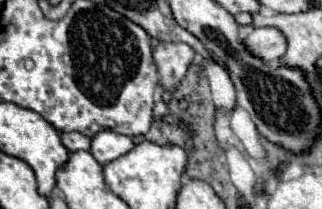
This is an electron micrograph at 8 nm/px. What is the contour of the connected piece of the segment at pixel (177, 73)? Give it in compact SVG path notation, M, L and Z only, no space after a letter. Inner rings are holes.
M159 42L153 52L153 60L159 70L161 86L175 90L175 86L183 80L193 56L193 48L183 42Z

